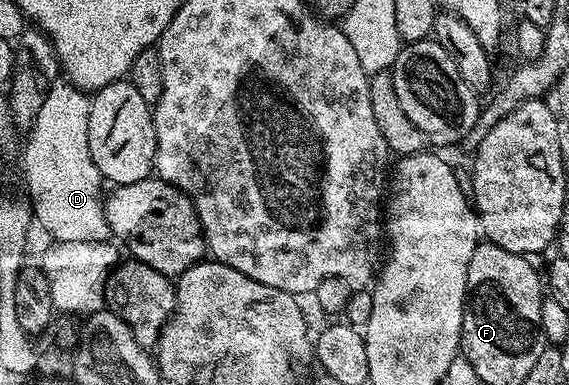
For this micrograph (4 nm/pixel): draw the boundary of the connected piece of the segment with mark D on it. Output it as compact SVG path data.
M67 81L51 84L44 103L37 112L35 121L25 134L26 146L22 149L22 177L26 180L26 193L34 208L34 217L55 242L66 241L107 241L111 238L104 200L104 178L91 157L88 147L89 96Z

